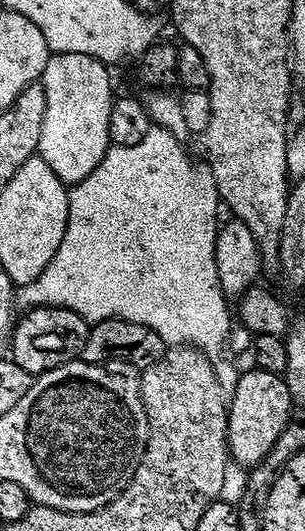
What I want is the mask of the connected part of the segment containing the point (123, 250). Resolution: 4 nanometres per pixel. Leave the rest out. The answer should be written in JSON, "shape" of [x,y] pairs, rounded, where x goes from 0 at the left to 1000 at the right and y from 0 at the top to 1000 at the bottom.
{"shape":[[[495,241],[485,262],[446,277],[367,277],[348,286],[348,298],[302,322],[275,345],[239,350],[226,358],[230,365],[230,403],[223,405],[223,435],[210,443],[210,458],[197,458],[197,473],[184,473],[184,488],[157,495],[144,518],[118,525],[98,537],[69,539],[52,552],[52,567],[62,576],[75,574],[75,584],[105,582],[233,582],[249,593],[262,593],[285,608],[318,608],[325,605],[416,605],[446,608],[459,616],[485,616],[525,631],[525,638],[544,642],[557,653],[620,653],[626,659],[662,657],[662,665],[679,672],[682,693],[708,699],[708,714],[721,714],[728,738],[761,744],[780,727],[787,695],[767,689],[770,674],[748,663],[754,653],[754,627],[761,606],[754,608],[754,582],[741,576],[744,546],[731,542],[721,518],[711,514],[711,446],[721,433],[715,420],[715,386],[721,394],[721,373],[715,356],[695,345],[682,345],[679,335],[649,328],[643,313],[623,305],[623,296],[610,290],[613,275],[593,266],[580,266],[564,252],[528,241]]]}

